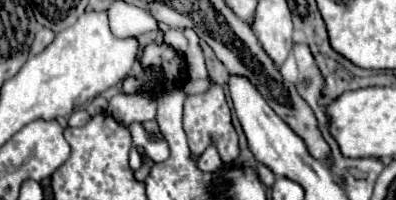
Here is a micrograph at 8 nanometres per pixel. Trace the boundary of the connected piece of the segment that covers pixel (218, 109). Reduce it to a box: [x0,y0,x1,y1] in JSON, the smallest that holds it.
[183,83,239,161]

